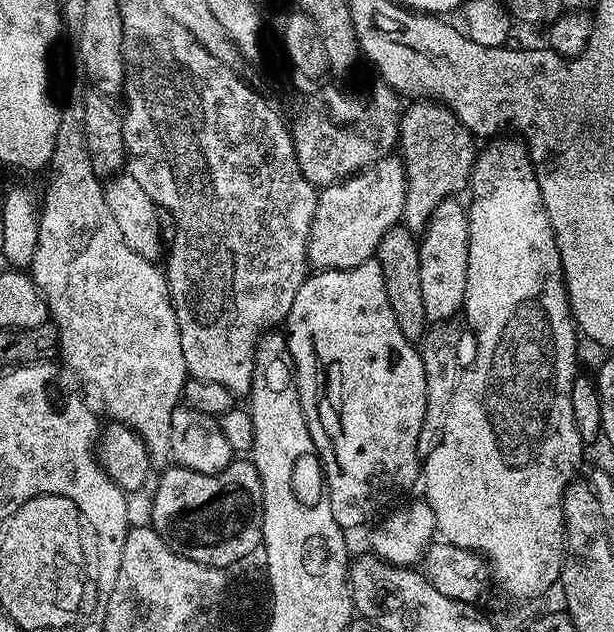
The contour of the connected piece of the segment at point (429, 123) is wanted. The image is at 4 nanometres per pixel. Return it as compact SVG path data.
M411 101L408 104L399 116L397 140L407 182L401 223L408 231L419 233L427 226L433 209L437 209L441 201L458 196L458 191L468 190L477 146L471 132L461 125L454 111L443 104L434 101Z

